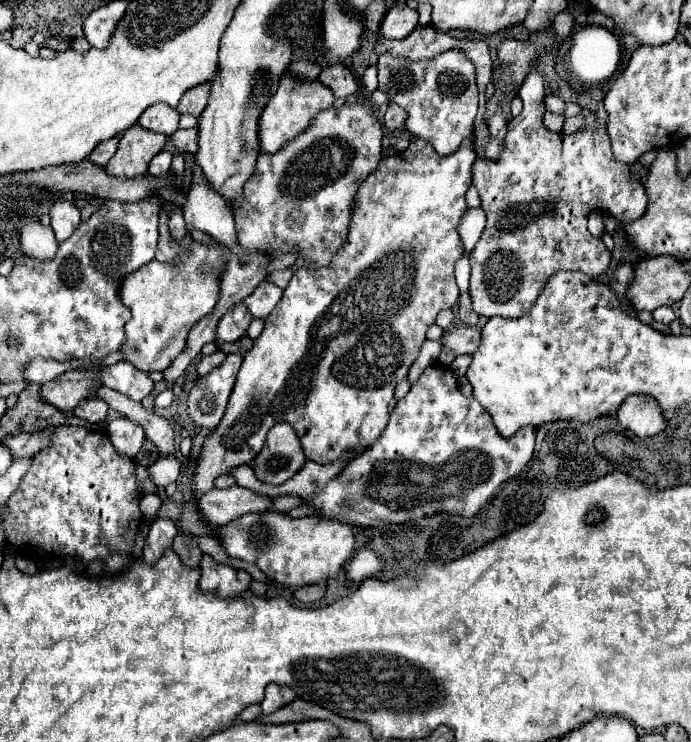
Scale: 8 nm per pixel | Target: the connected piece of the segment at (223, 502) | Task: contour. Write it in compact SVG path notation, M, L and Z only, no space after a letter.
M235 484L227 490L213 488L211 492L207 492L199 500L199 510L203 512L203 518L207 518L209 524L223 526L247 512L265 512L271 504L273 498Z

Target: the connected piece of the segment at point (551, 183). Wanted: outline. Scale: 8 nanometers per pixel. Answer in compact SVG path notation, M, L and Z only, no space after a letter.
M533 68L527 76L527 80L523 82L523 86L519 88L517 96L523 100L523 112L513 118L509 122L509 130L507 130L507 136L505 136L505 148L501 150L501 156L491 162L491 160L477 160L475 166L473 166L473 184L477 186L479 190L479 196L481 196L481 208L483 212L487 214L487 226L485 226L485 232L481 236L481 240L477 242L477 246L473 248L471 256L469 256L469 262L471 262L471 288L469 288L469 294L471 294L471 300L473 300L473 310L479 314L479 316L485 316L485 318L493 318L493 316L505 316L505 318L517 318L521 316L527 308L533 306L533 302L537 300L539 292L543 290L545 282L549 276L553 276L555 272L559 270L579 270L591 278L597 278L599 274L603 274L609 266L609 258L611 254L607 252L605 244L601 238L593 238L587 230L587 216L591 210L601 210L601 212L611 212L611 216L615 216L619 222L627 224L627 222L633 222L637 218L641 218L647 210L647 194L645 194L645 188L643 184L637 184L637 182L631 182L629 180L629 166L619 162L613 152L611 152L611 142L609 142L609 136L607 136L607 128L605 126L599 126L597 124L597 116L589 110L583 110L583 118L585 118L585 128L579 130L577 134L573 136L565 136L561 132L551 132L543 126L543 100L545 100L545 90L543 90L543 76Z

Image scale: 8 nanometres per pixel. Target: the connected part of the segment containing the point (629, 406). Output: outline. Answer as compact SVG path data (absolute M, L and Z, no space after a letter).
M627 396L617 412L619 424L639 438L649 438L665 430L667 420L651 396Z

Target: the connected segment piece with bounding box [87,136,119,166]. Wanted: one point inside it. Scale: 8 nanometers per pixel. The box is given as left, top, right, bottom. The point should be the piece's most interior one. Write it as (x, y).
(102, 154)

